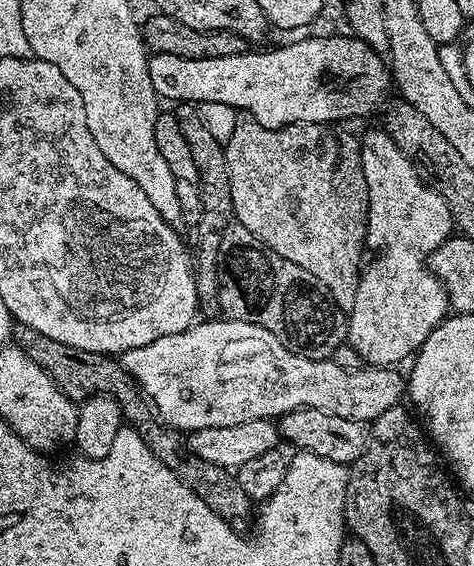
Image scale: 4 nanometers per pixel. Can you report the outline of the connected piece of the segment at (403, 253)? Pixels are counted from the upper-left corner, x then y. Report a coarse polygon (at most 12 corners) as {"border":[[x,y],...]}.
{"border":[[389,132],[360,140],[366,248],[349,347],[409,361],[448,315],[448,206]]}

